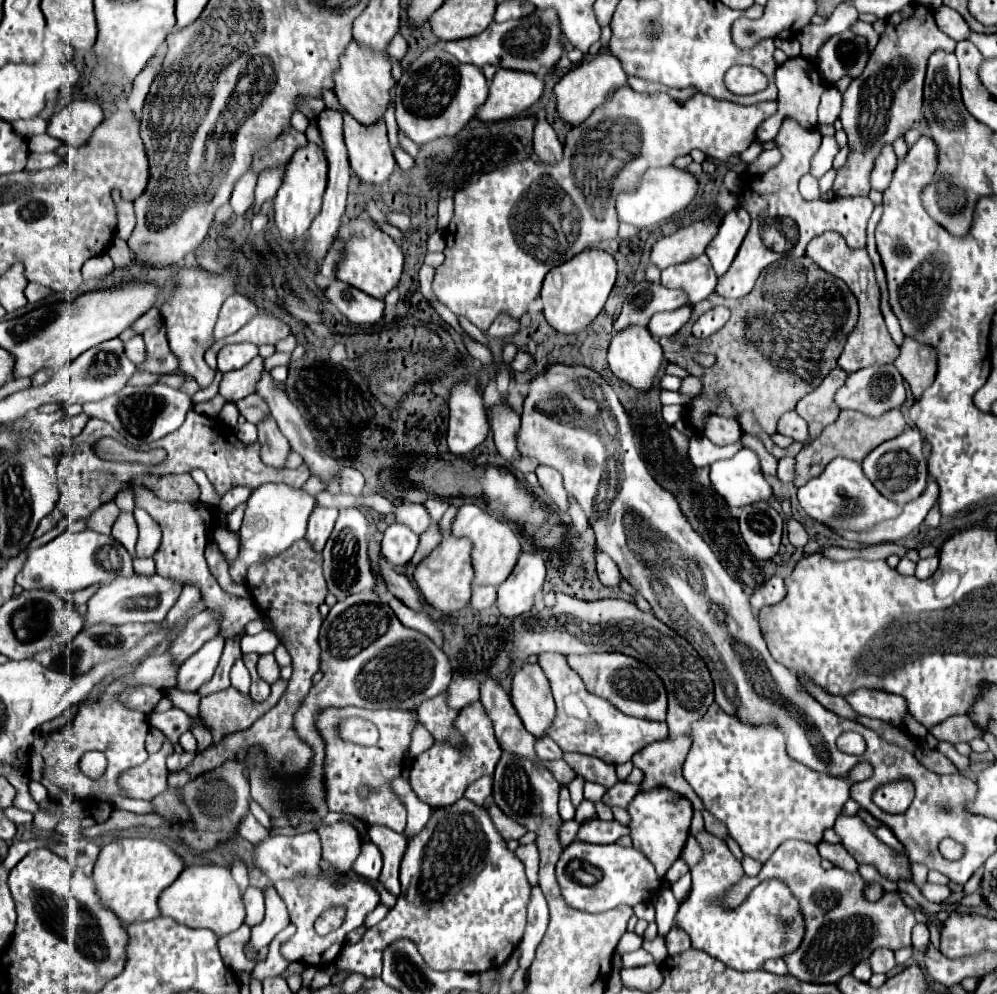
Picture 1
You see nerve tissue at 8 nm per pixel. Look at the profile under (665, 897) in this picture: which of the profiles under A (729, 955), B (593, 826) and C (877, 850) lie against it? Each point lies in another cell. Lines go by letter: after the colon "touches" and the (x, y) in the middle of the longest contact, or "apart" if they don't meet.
A: touches (675, 913)
B: apart
C: apart

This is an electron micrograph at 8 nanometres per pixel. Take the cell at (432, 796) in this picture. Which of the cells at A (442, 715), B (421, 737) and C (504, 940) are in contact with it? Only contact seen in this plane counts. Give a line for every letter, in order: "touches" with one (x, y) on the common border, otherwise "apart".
A: touches (456, 733)
B: touches (423, 751)
C: touches (448, 804)

